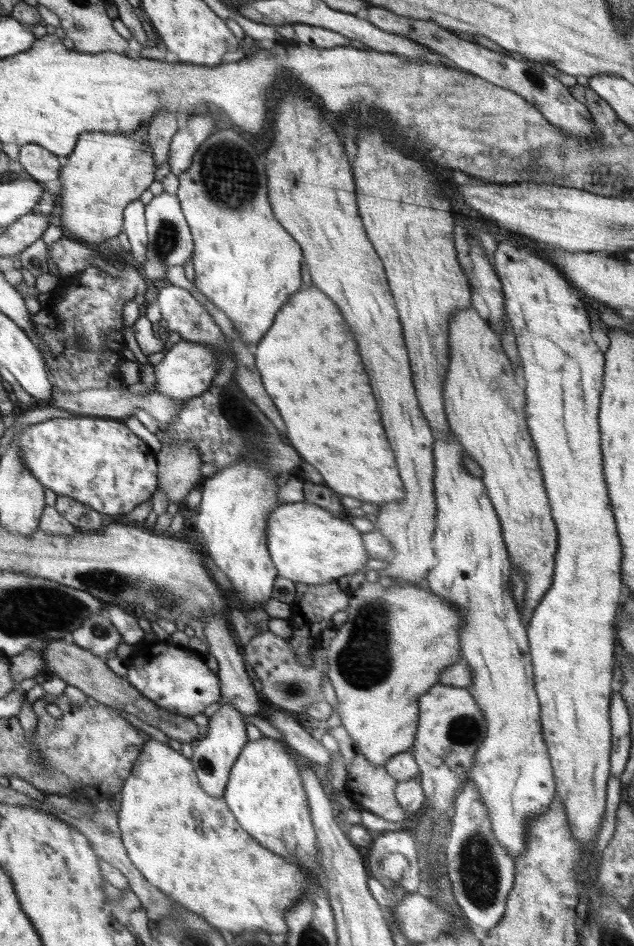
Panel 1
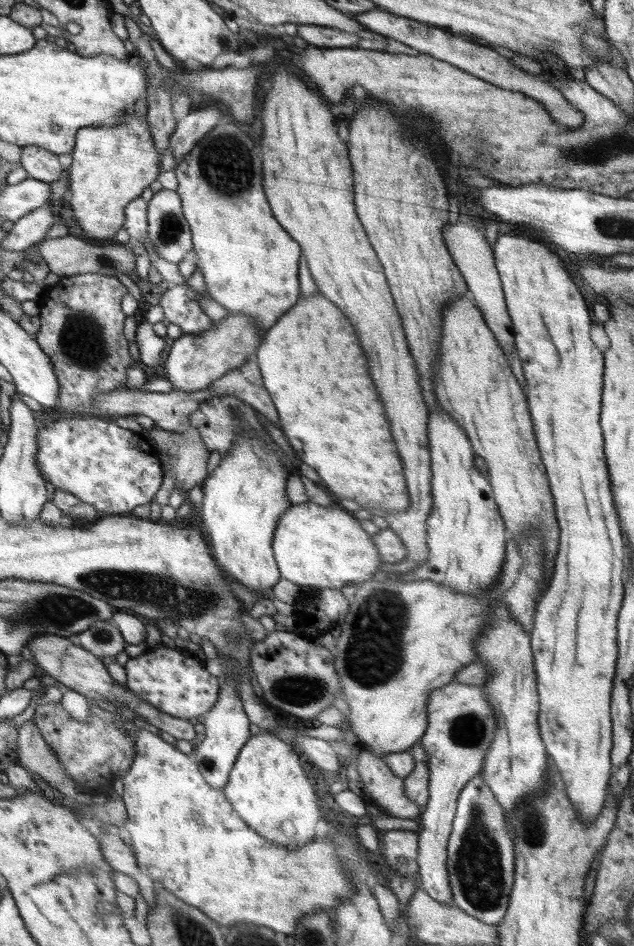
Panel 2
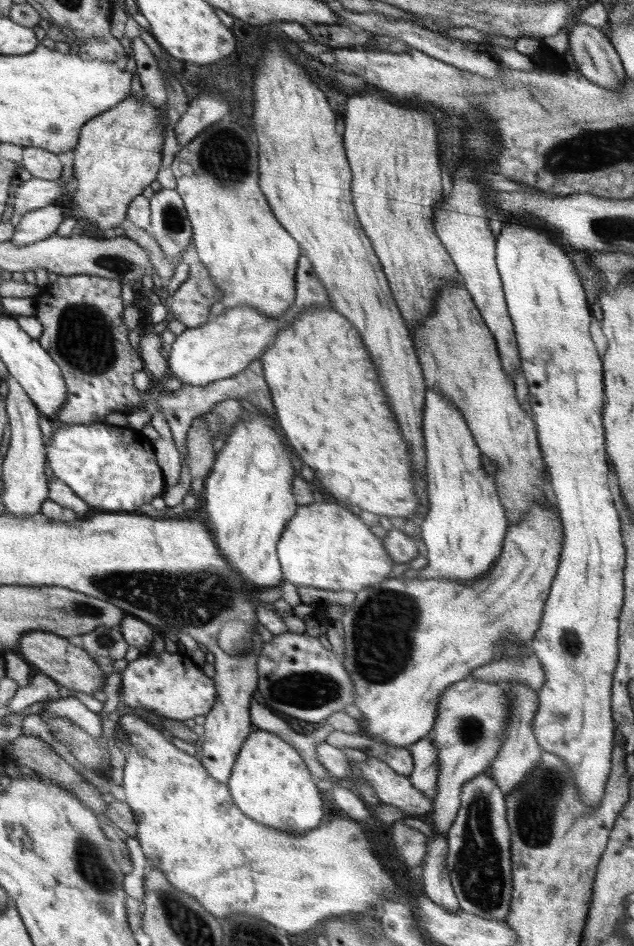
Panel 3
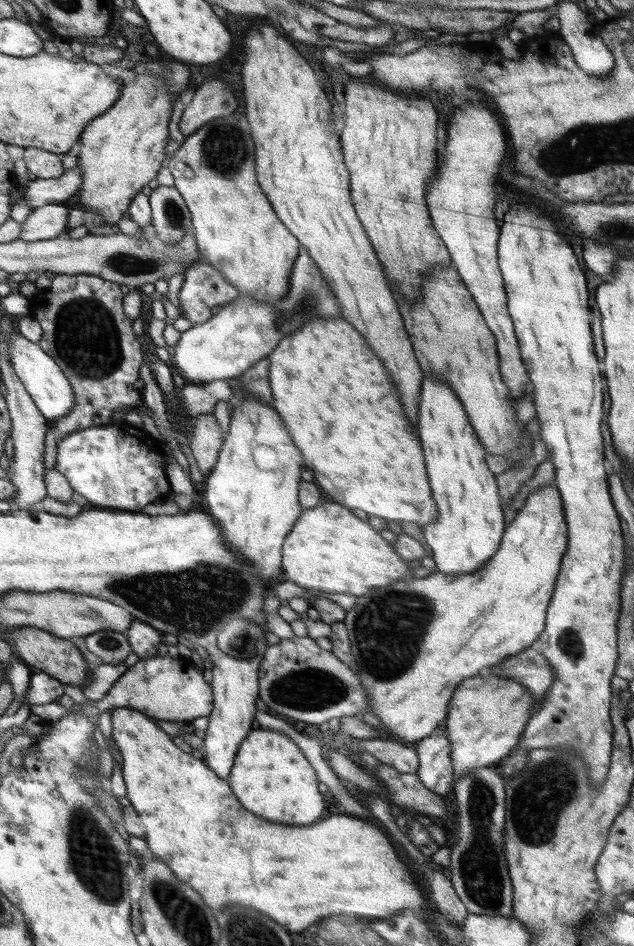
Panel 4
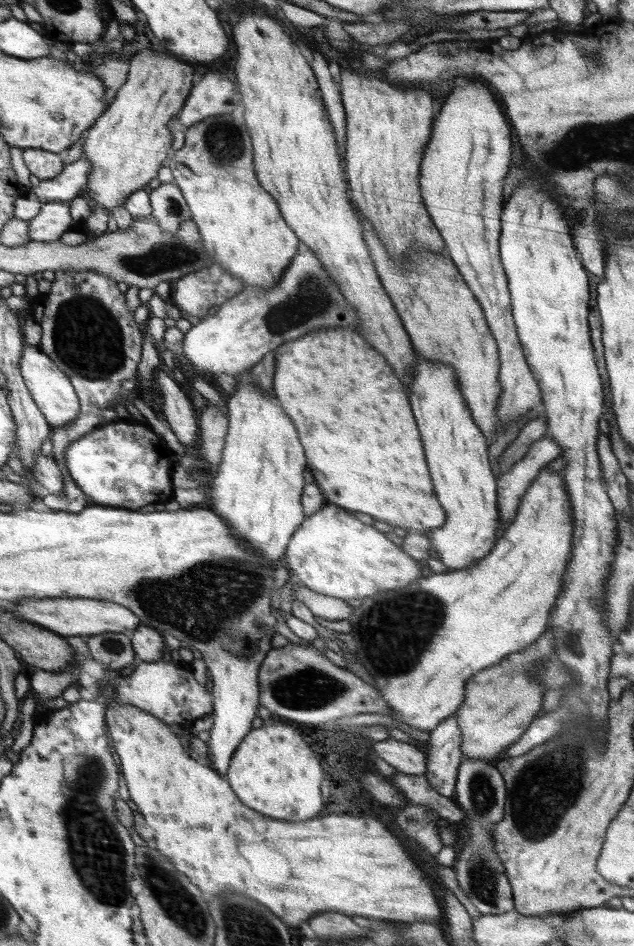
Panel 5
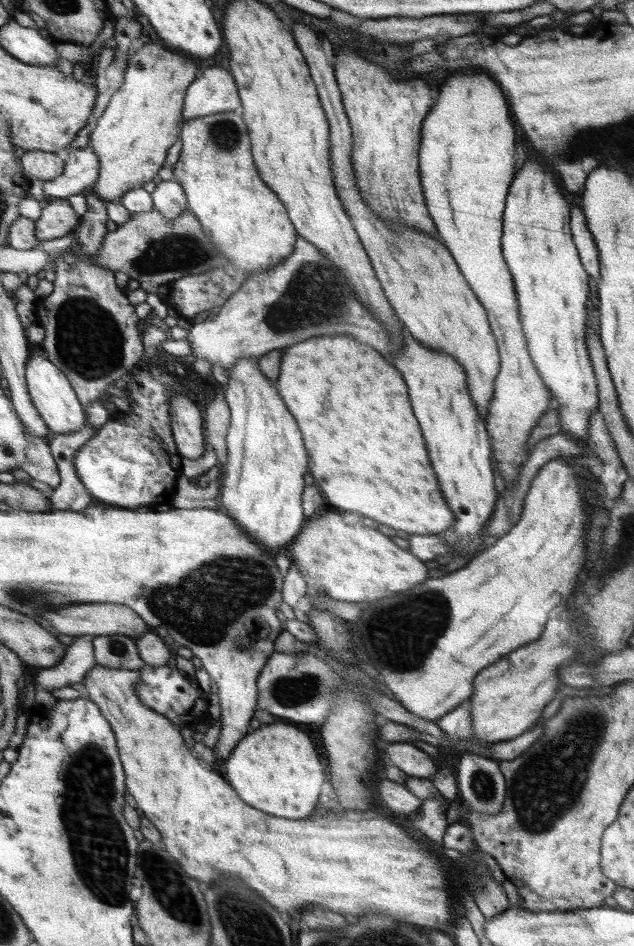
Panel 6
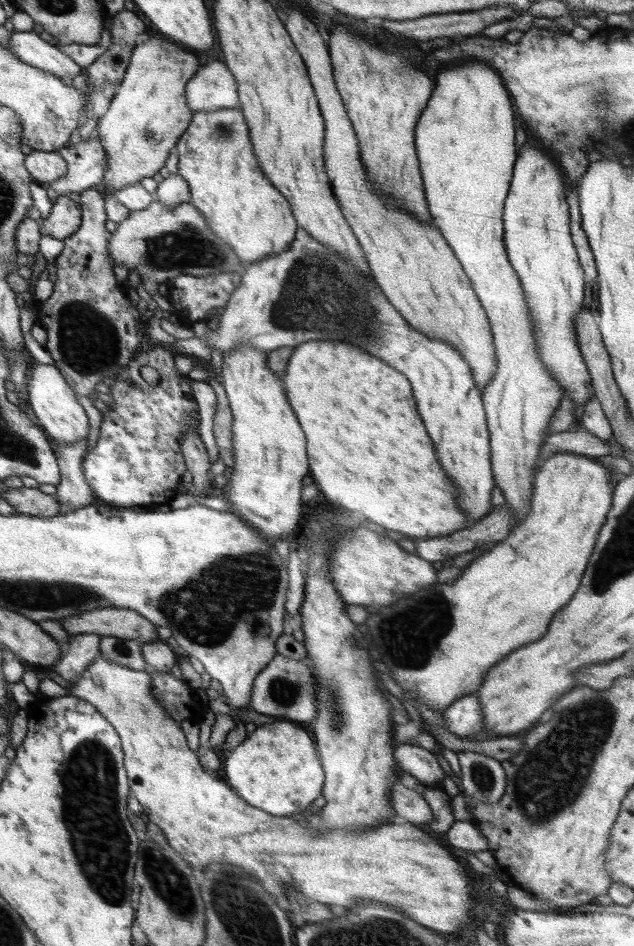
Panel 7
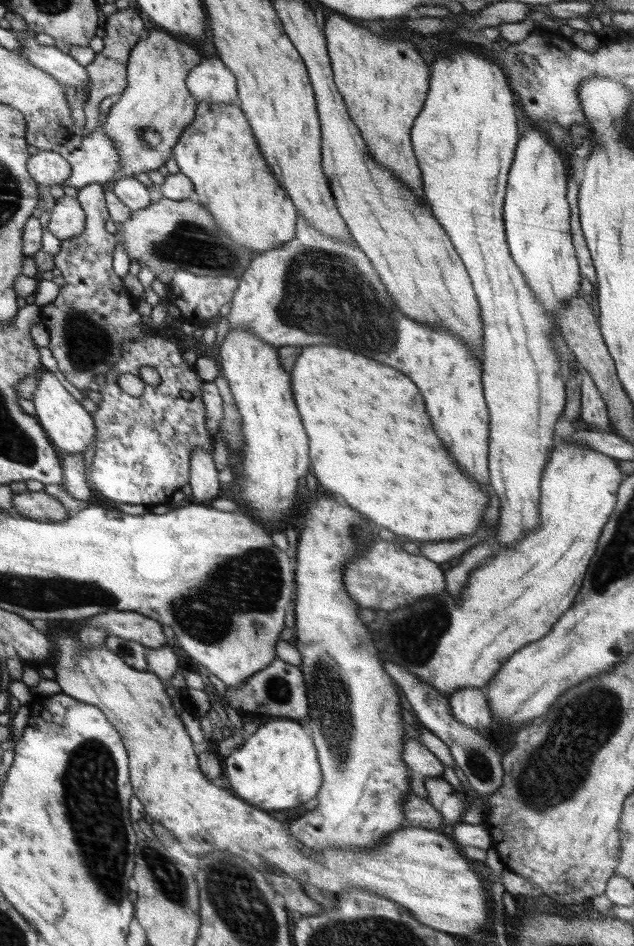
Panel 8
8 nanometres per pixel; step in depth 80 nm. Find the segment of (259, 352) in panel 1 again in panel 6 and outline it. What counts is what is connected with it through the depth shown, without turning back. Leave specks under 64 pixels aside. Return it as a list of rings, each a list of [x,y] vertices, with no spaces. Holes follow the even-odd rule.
[[[322,336],[322,338],[312,338],[306,340],[302,344],[292,345],[283,351],[283,357],[280,365],[280,373],[276,387],[279,389],[280,396],[283,397],[287,408],[292,408],[292,416],[296,416],[296,420],[300,420],[300,428],[304,428],[304,440],[308,440],[308,456],[312,456],[312,476],[316,480],[316,484],[320,486],[322,494],[324,494],[326,502],[344,508],[348,512],[362,512],[364,516],[385,524],[390,528],[403,530],[410,534],[430,535],[445,532],[451,528],[455,521],[453,510],[449,507],[441,492],[439,480],[434,476],[432,464],[428,460],[428,450],[420,432],[420,426],[412,414],[412,406],[410,406],[410,398],[408,398],[408,390],[406,384],[400,376],[400,372],[396,368],[392,368],[376,350],[368,348],[366,344],[354,342],[348,336]]]

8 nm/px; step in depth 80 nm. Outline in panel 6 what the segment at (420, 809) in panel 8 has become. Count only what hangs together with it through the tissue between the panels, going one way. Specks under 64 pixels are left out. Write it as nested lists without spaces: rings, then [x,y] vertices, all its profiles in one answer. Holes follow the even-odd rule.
[[[381,779],[378,783],[378,792],[380,792],[380,800],[384,800],[384,804],[397,816],[400,814],[412,815],[423,804],[412,792],[408,792],[404,785],[388,779]]]

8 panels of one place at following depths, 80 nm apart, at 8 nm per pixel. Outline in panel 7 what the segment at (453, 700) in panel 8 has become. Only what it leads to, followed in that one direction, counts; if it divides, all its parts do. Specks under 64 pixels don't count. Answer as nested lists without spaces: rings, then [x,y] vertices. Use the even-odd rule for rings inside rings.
[[[467,694],[445,708],[443,719],[448,730],[459,737],[473,738],[483,729],[483,714],[477,694]]]

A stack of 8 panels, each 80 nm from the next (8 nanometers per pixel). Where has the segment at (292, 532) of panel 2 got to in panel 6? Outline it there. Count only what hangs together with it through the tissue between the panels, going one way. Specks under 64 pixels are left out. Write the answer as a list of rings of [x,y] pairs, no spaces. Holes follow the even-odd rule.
[[[328,512],[326,516],[314,518],[304,525],[304,530],[296,537],[288,552],[292,563],[296,563],[304,573],[311,592],[326,595],[336,600],[360,602],[394,597],[408,591],[428,579],[428,568],[419,557],[410,551],[398,548],[388,536],[374,528],[362,524],[344,524],[342,516]]]

